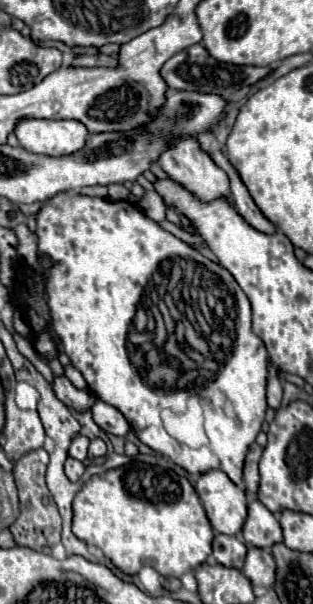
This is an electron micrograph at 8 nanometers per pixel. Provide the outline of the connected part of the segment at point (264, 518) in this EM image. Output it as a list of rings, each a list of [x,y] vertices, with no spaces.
[[[258,500],[248,504],[248,518],[242,528],[242,538],[246,544],[256,548],[272,548],[284,540],[278,518]]]

